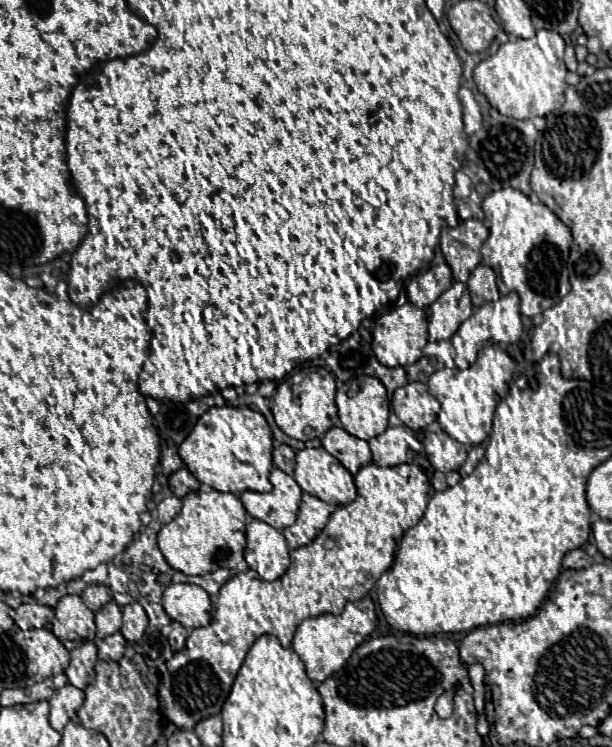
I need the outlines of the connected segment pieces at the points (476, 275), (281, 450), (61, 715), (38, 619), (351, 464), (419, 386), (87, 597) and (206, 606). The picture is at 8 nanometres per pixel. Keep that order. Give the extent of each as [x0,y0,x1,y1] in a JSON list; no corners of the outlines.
[[468,263,500,307],[274,445,296,475],[50,683,84,731],[14,604,54,631],[322,427,372,475],[392,381,440,431],[82,585,112,611],[162,583,212,631]]

